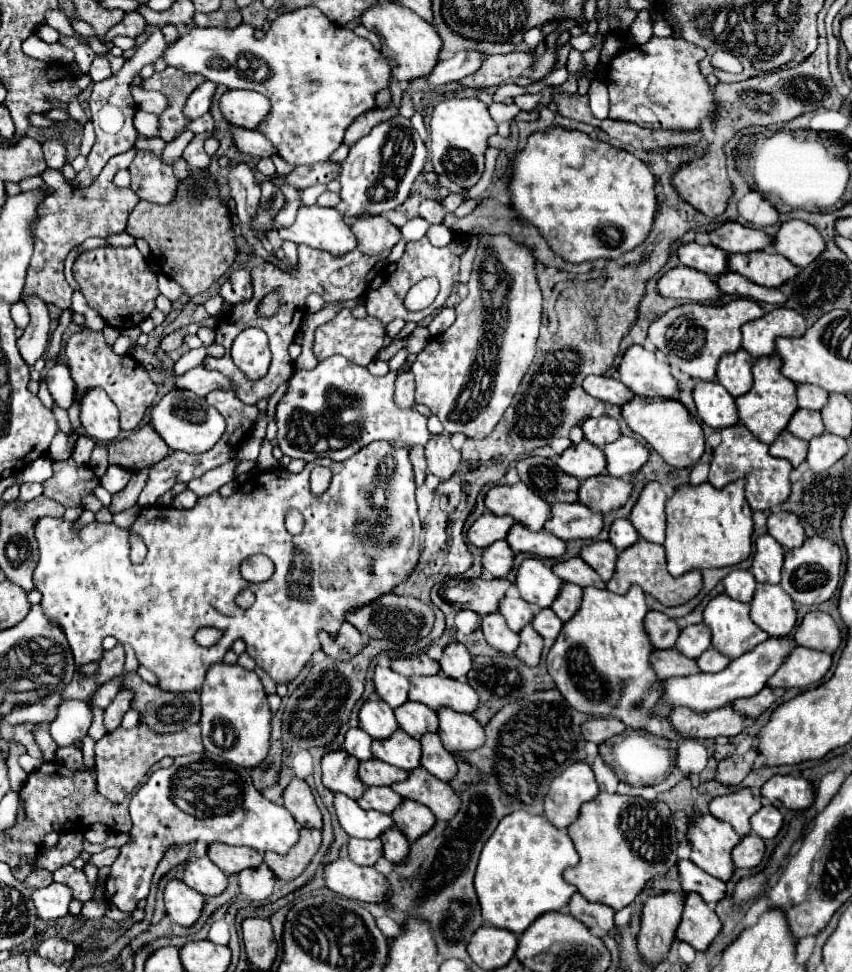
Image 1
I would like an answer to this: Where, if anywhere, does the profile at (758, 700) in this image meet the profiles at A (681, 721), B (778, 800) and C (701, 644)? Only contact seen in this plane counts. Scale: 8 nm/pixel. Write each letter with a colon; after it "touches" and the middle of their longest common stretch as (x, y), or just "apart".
A: touches (739, 712)
B: apart
C: apart

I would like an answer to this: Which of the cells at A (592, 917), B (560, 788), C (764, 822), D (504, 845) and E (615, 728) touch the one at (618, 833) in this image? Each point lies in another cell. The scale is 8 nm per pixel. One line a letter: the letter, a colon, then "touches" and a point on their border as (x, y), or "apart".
A: touches (595, 901)
B: touches (580, 807)
C: apart
D: touches (572, 865)
E: apart

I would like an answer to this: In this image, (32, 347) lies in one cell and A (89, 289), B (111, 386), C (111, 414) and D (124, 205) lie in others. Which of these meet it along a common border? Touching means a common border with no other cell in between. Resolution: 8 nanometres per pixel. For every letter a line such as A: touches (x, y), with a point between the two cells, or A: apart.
A: apart
B: apart
C: apart
D: touches (36, 296)

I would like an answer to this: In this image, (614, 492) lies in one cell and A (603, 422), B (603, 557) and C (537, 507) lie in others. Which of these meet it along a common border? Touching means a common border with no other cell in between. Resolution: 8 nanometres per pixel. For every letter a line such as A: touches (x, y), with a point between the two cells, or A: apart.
A: apart
B: apart
C: apart

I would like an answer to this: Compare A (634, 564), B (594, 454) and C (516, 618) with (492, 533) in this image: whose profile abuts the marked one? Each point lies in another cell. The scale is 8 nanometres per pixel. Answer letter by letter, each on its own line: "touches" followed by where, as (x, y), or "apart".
A: apart
B: apart
C: apart

